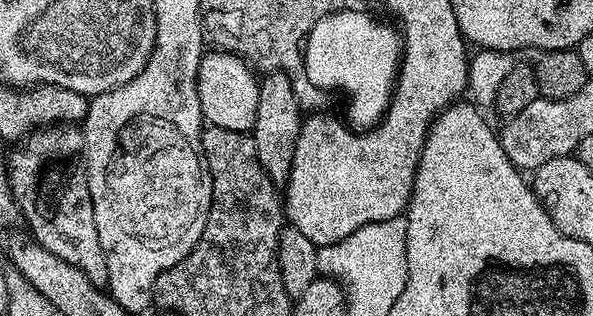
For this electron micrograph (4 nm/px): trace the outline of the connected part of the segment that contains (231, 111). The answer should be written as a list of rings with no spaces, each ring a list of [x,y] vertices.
[[[211,49],[197,69],[197,93],[204,120],[212,127],[250,132],[257,121],[260,76],[242,55]]]

